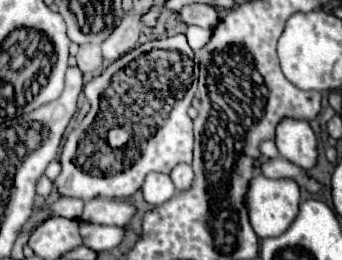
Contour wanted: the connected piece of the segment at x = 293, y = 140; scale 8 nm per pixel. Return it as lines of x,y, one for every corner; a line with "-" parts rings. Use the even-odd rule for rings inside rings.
282,118
282,122
276,126
274,142
280,156
294,162
296,166
312,168
316,164
318,142
310,122
298,118

